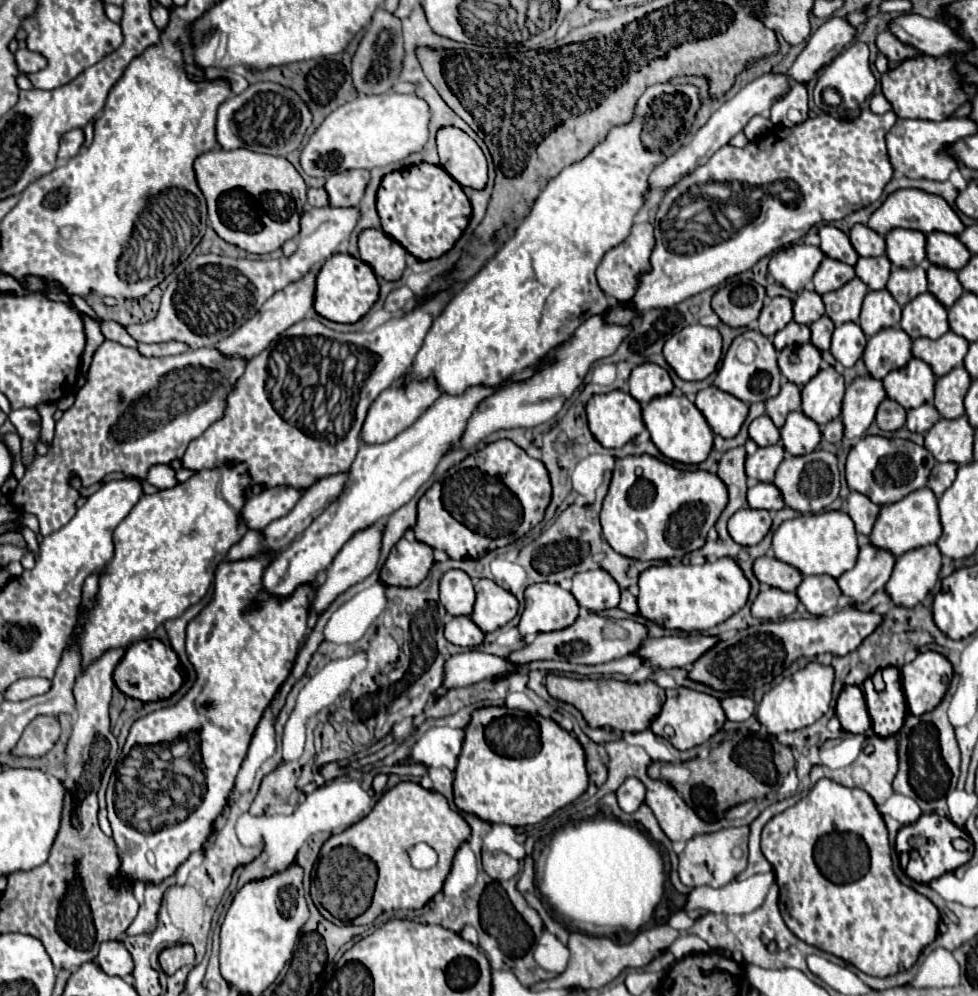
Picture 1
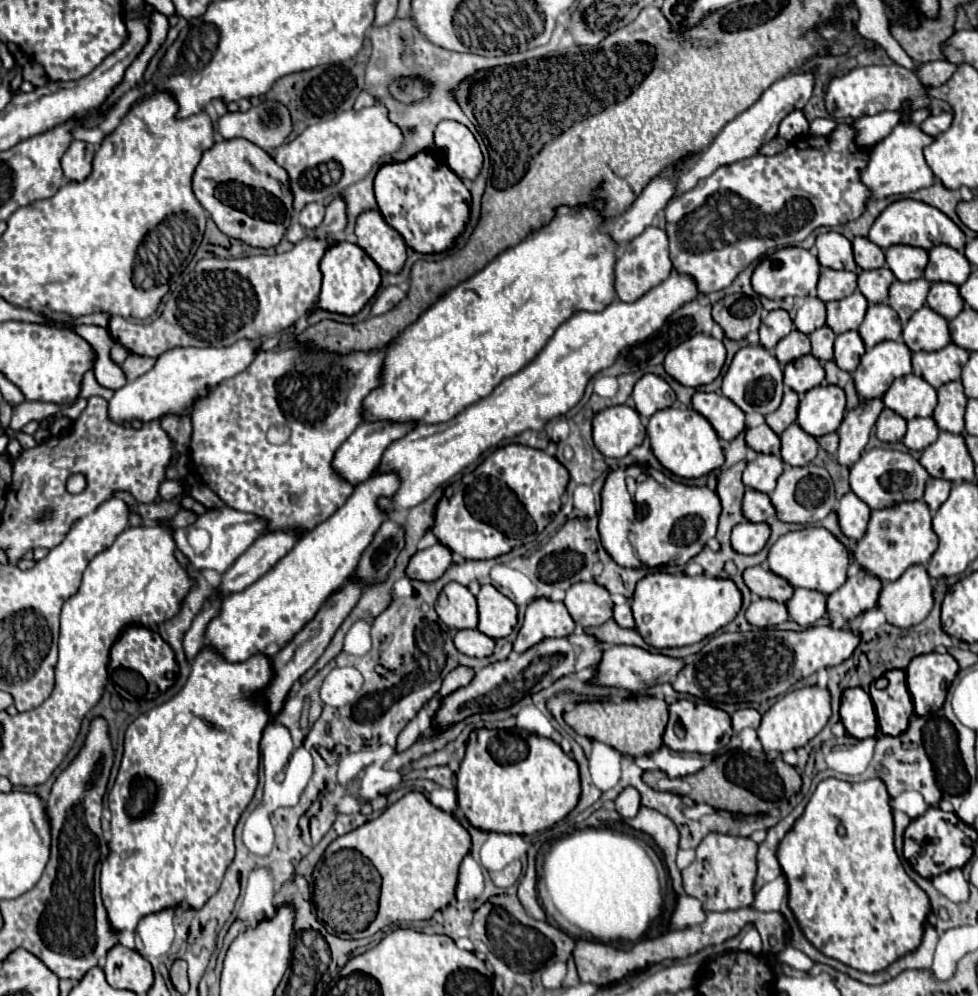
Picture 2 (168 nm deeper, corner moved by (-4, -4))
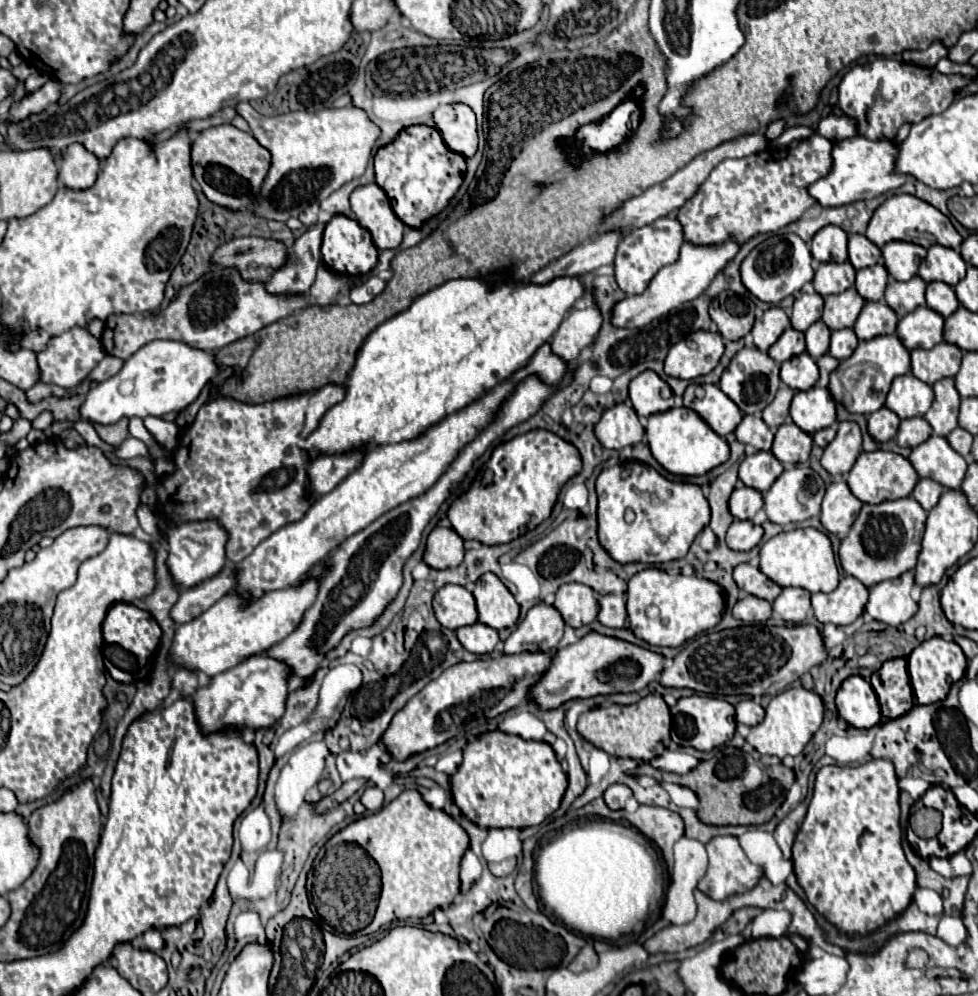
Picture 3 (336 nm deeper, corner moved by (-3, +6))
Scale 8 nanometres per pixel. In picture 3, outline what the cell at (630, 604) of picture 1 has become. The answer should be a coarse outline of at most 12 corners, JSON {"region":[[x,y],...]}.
{"region":[[599,596],[597,620],[611,628],[627,626],[625,600]]}

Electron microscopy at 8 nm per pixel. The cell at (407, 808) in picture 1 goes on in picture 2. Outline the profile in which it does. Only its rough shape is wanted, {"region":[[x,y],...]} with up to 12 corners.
{"region":[[408,792],[325,854],[382,876],[368,938],[450,904],[470,834]]}

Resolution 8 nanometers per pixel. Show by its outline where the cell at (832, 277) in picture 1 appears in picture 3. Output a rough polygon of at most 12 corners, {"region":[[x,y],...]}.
{"region":[[849,262],[819,264],[813,286],[821,296],[855,282]]}

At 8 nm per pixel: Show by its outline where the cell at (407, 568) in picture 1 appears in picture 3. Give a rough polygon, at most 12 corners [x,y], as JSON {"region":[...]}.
{"region":[[433,528],[423,564],[435,570],[459,566],[463,540],[453,528]]}

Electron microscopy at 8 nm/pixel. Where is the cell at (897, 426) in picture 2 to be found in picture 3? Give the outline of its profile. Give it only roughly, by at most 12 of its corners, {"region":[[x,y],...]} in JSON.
{"region":[[887,406],[869,414],[869,434],[891,440],[899,430],[899,416]]}

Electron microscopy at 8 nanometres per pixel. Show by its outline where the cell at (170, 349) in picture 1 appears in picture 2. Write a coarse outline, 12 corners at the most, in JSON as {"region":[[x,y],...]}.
{"region":[[128,356],[122,362],[126,380],[146,374],[156,358]]}

